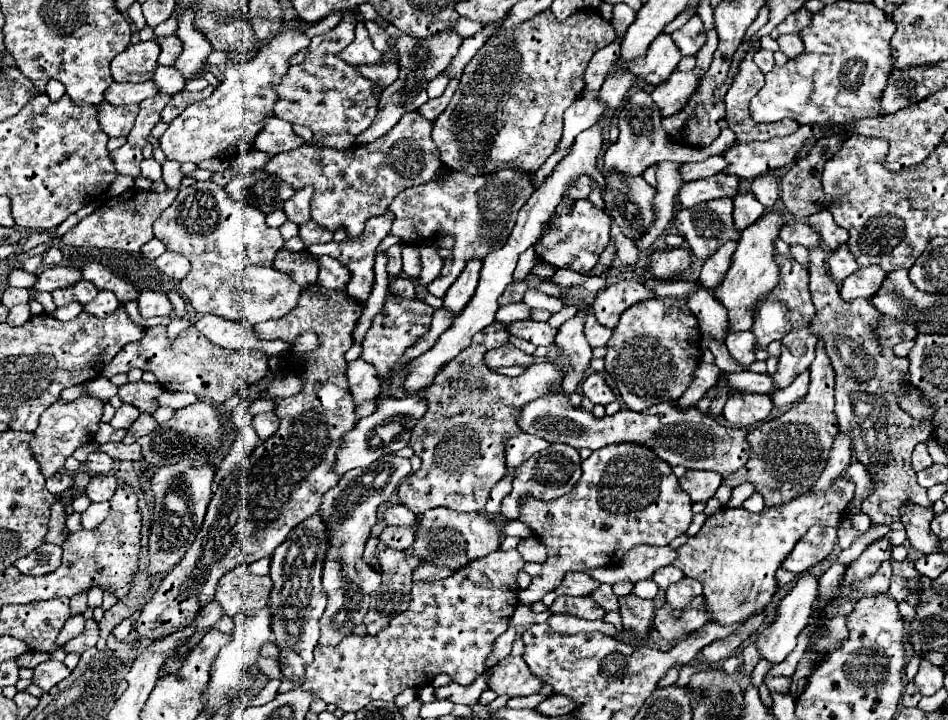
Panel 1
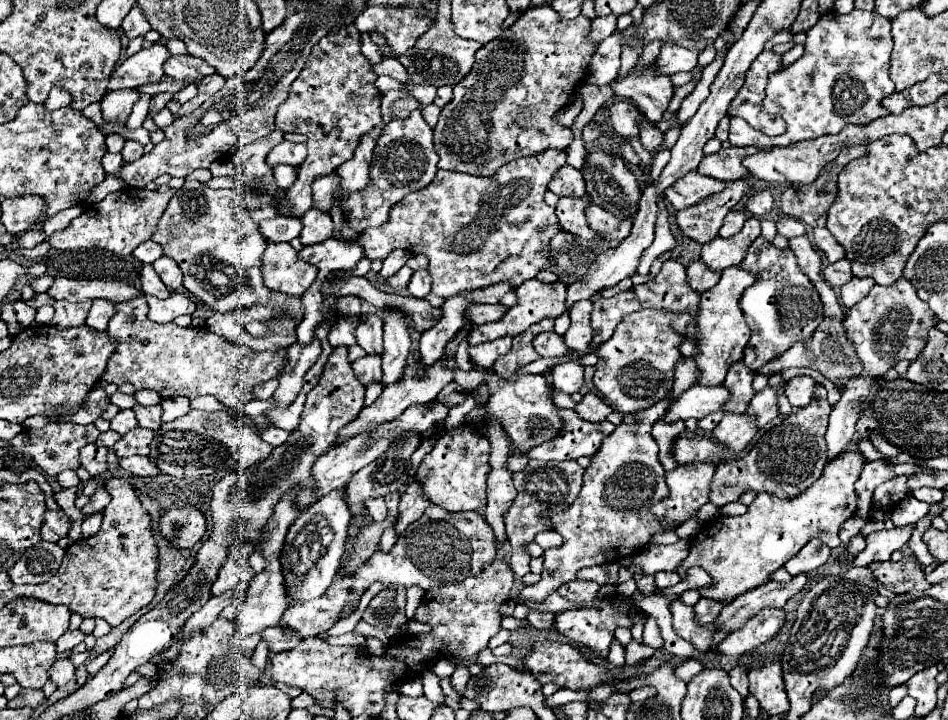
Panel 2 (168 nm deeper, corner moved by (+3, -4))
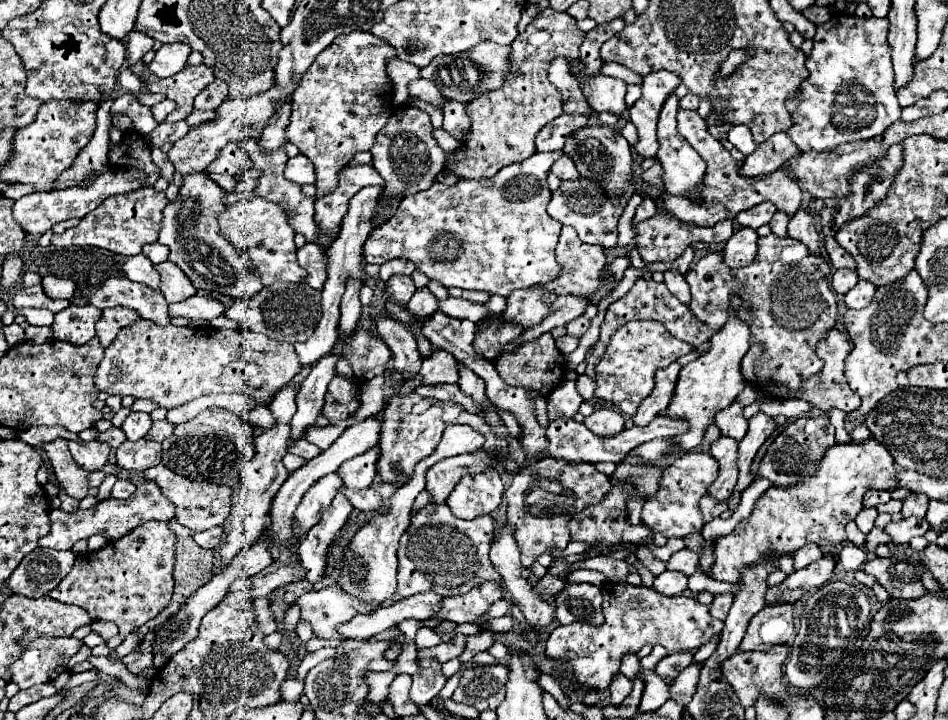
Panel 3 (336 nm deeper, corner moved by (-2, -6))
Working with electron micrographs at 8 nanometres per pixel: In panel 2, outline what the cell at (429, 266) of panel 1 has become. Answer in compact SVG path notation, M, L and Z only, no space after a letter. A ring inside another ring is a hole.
M417 270L407 286L409 294L415 296L415 298L425 298L431 290L431 278L429 278L429 272L427 270Z

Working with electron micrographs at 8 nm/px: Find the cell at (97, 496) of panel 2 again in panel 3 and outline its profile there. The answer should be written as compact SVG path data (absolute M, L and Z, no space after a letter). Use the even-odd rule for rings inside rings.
M144 480L142 484L138 484L136 492L126 500L106 498L98 506L94 506L90 510L78 510L78 512L52 510L50 512L52 528L50 528L48 536L40 538L40 546L52 548L52 550L70 550L78 540L90 538L92 534L106 536L106 540L112 542L112 540L126 536L126 532L132 532L134 528L138 528L140 524L144 524L148 520L168 522L172 518L174 518L174 504L170 504L170 500L166 500L166 496L162 496L162 492L160 492L158 484L154 484L154 480Z

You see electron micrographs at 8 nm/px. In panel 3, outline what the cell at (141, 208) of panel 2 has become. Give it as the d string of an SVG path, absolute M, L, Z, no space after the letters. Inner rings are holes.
M140 188L128 194L110 196L94 212L86 214L76 228L70 228L62 234L54 234L52 244L56 248L96 246L96 248L104 248L122 256L140 254L144 244L158 240L158 232L162 226L162 210L166 204L168 204L166 194L154 188Z

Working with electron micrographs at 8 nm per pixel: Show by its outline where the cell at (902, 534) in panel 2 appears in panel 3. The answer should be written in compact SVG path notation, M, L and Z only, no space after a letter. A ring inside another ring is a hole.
M912 516L912 518L902 518L902 520L892 520L884 528L884 532L890 534L894 544L900 546L900 544L908 544L910 538L914 538L914 536L924 536L928 528L930 526L928 526L926 518L914 518Z

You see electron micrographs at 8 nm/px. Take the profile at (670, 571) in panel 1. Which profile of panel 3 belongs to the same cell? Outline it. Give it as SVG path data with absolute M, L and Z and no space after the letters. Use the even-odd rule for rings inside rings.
M662 572L660 576L656 576L654 580L654 590L664 594L664 596L678 596L686 590L686 584L688 584L688 578L682 574L682 572Z

